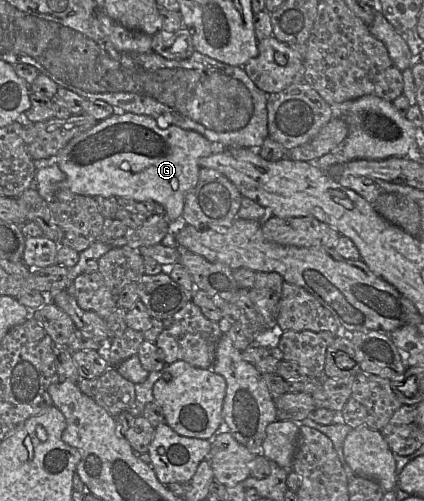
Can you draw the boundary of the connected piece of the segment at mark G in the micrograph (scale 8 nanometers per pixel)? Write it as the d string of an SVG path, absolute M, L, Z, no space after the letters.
M116 110L115 114L106 118L105 120L99 121L95 124L94 127L87 130L86 132L76 136L72 140L70 140L67 145L62 148L55 156L49 158L45 161L35 161L38 163L43 162L54 162L60 168L60 170L65 174L65 180L59 183L57 190L67 190L74 194L79 194L83 196L90 197L124 197L132 199L136 202L143 201L154 201L158 204L161 204L165 207L166 217L170 223L180 222L181 215L184 209L185 199L189 191L191 191L198 183L199 179L199 159L202 157L207 157L212 153L216 152L217 145L211 143L207 138L196 131L186 130L176 125L169 125L166 128L161 128L157 121L146 115L138 115L133 113L127 113L125 111Z

